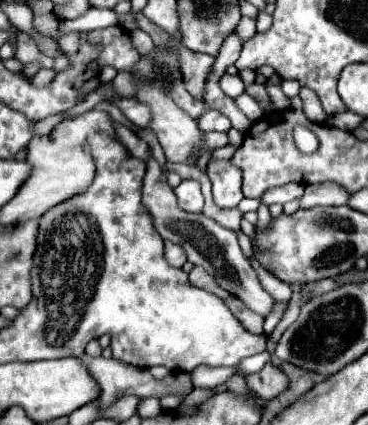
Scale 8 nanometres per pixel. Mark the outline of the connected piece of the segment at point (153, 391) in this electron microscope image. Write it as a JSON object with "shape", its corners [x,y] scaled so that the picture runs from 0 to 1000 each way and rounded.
{"shape":[[[217,838],[217,847],[234,856],[234,871],[245,875],[245,885],[272,904],[277,913],[277,932],[272,932],[272,946],[277,946],[277,960],[288,960],[293,951],[304,951],[315,936],[337,932],[337,927],[370,927],[380,936],[440,936],[440,932],[457,932],[457,927],[511,927],[522,918],[522,899],[511,889],[505,875],[489,875],[489,880],[467,880],[446,894],[418,894],[413,880],[402,871],[380,871],[370,861],[353,861],[353,856],[332,856],[310,842],[283,842],[283,838]]]}

